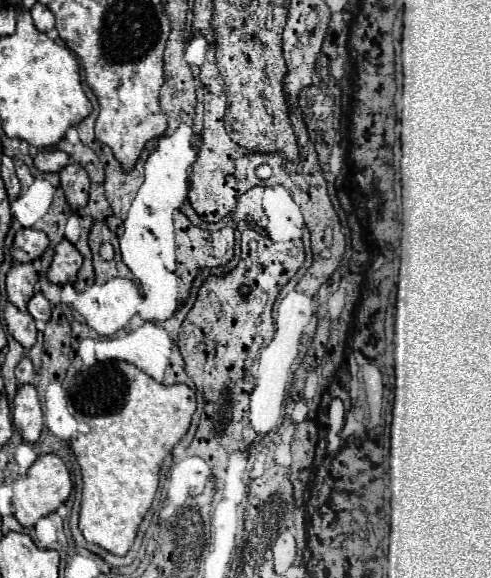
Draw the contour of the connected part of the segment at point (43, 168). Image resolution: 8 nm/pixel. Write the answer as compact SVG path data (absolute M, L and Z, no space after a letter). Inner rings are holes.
M57 149L41 151L41 153L37 153L37 157L33 161L41 173L59 173L69 163L69 155L63 151L57 151Z

